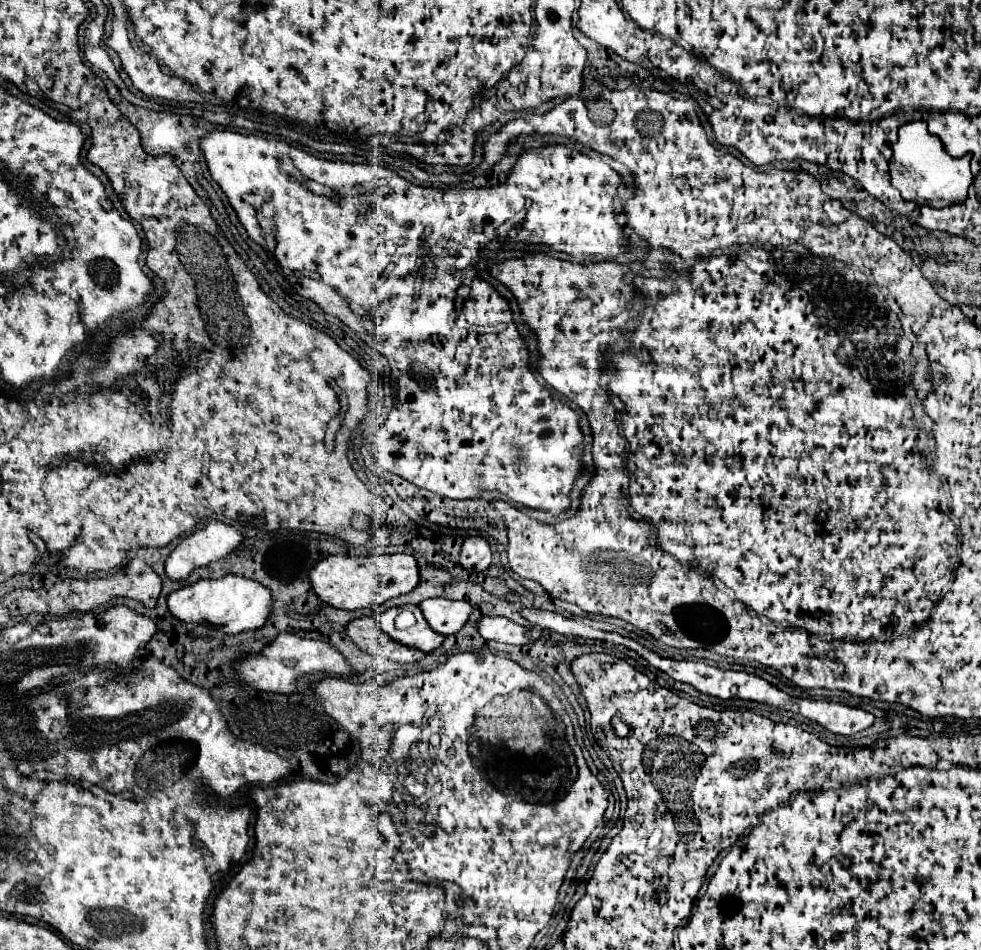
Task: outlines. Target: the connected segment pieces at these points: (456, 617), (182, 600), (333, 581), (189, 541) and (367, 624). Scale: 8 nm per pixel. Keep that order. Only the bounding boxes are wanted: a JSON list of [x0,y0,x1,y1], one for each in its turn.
[[418,598,472,636],[166,574,270,634],[310,554,420,610],[166,520,242,580],[344,616,426,664]]

